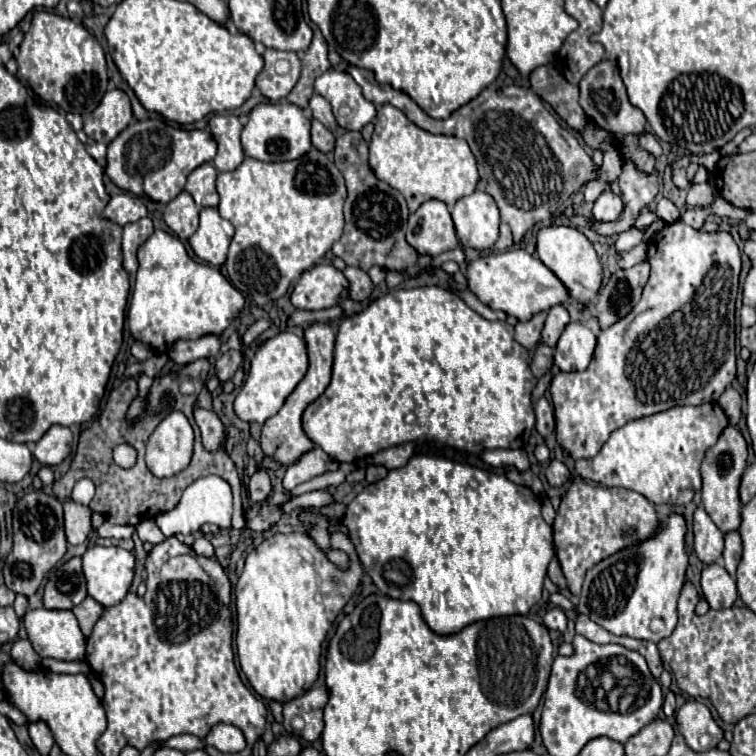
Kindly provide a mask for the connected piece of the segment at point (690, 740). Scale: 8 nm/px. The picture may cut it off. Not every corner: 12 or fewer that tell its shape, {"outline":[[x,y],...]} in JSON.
{"outline":[[699,701],[677,711],[677,727],[695,751],[711,751],[723,729]]}

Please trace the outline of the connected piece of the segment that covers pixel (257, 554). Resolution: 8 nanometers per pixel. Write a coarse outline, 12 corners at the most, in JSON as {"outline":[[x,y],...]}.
{"outline":[[301,533],[267,537],[239,575],[237,657],[287,703],[359,587]]}

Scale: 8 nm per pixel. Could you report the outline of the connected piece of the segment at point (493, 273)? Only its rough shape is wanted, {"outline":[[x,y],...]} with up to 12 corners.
{"outline":[[523,249],[467,265],[469,291],[519,321],[569,299]]}

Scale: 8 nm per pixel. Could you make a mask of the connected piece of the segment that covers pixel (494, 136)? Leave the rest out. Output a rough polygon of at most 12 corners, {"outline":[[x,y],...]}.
{"outline":[[351,67],[367,101],[469,143],[515,243],[595,177],[529,87],[435,121]]}

